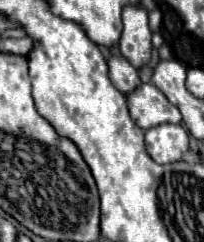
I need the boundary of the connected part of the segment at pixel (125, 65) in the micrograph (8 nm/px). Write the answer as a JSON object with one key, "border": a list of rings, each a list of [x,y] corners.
{"border":[[[111,55],[107,59],[109,65],[109,79],[111,83],[123,93],[131,93],[135,87],[141,85],[141,79],[137,75],[137,69],[123,57],[123,55]]]}

